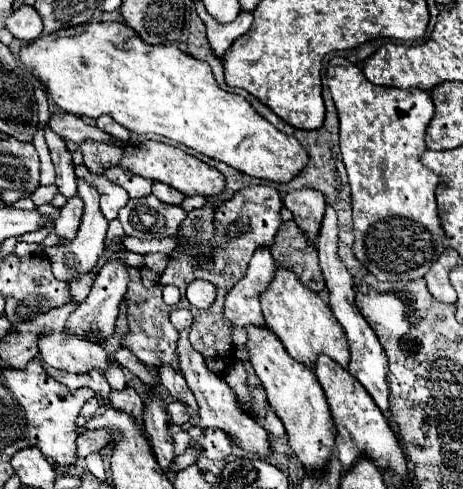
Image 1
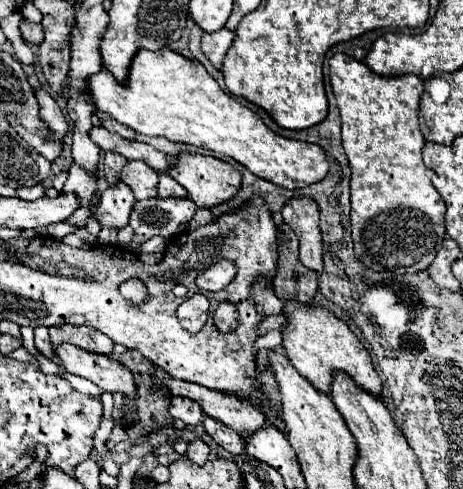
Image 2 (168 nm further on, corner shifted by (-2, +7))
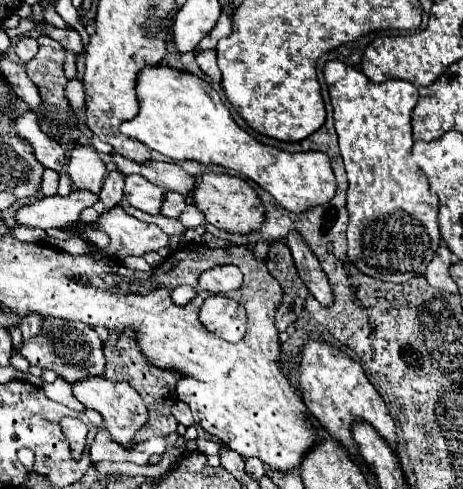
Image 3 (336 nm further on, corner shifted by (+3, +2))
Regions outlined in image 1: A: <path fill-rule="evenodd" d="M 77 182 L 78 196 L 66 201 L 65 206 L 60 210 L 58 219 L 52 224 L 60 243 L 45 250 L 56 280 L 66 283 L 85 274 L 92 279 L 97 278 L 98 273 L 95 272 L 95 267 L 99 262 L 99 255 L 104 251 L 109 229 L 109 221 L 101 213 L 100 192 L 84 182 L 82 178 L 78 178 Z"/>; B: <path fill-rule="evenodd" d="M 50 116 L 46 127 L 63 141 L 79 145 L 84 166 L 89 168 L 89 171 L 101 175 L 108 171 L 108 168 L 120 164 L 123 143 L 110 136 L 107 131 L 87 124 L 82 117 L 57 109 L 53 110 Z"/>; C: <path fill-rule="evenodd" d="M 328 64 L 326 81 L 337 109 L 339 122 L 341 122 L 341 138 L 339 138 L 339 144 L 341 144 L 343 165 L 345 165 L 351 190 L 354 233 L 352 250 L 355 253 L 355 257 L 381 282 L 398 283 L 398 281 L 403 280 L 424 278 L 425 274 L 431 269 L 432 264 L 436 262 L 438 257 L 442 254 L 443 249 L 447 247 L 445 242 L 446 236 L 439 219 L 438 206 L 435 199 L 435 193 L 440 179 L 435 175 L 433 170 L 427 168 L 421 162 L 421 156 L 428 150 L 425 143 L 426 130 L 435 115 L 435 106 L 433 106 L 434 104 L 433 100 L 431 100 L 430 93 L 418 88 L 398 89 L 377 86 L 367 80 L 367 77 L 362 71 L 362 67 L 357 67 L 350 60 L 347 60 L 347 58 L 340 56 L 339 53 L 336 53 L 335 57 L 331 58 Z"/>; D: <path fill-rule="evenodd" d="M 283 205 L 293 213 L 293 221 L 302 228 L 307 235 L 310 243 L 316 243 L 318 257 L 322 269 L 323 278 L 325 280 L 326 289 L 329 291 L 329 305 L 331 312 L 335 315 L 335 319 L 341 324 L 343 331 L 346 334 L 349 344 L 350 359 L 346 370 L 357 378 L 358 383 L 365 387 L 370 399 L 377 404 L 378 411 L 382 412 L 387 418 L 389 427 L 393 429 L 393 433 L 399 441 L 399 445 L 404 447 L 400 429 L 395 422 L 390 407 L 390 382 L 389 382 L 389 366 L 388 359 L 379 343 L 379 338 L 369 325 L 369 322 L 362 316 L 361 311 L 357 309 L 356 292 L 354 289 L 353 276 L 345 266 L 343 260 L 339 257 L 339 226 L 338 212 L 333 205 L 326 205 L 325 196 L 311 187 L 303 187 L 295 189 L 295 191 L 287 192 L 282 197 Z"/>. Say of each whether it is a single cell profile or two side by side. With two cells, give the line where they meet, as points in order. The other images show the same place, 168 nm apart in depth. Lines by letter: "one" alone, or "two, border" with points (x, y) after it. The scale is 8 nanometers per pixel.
A: two, border (78, 196), (83, 202), (83, 206), (76, 234), (67, 243), (59, 244)
B: two, border (78, 144), (89, 138), (114, 142), (120, 146)
C: one
D: two, border (326, 205), (319, 230), (314, 239), (315, 241)

